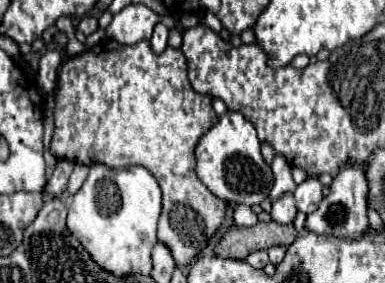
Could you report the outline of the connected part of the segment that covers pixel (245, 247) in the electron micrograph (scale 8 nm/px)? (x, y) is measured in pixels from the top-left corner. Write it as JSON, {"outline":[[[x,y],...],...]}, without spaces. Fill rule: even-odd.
{"outline":[[[276,221],[258,223],[254,227],[232,227],[216,245],[216,255],[224,259],[246,259],[258,249],[274,245],[288,247],[298,237],[294,225],[280,225]]]}

